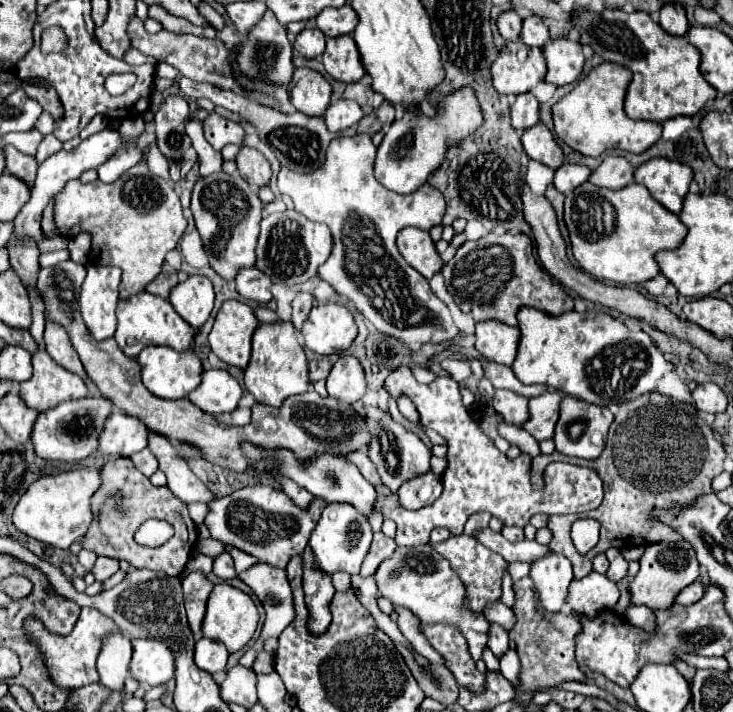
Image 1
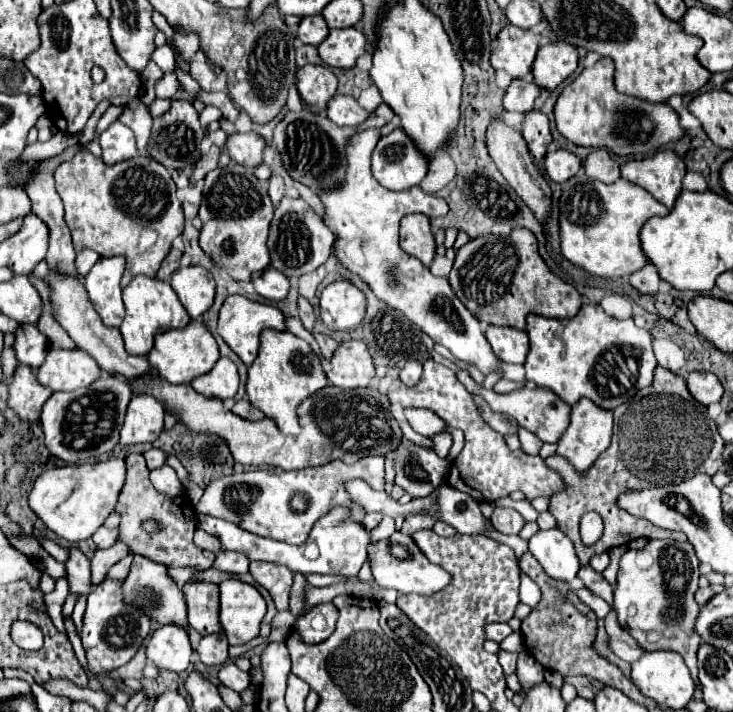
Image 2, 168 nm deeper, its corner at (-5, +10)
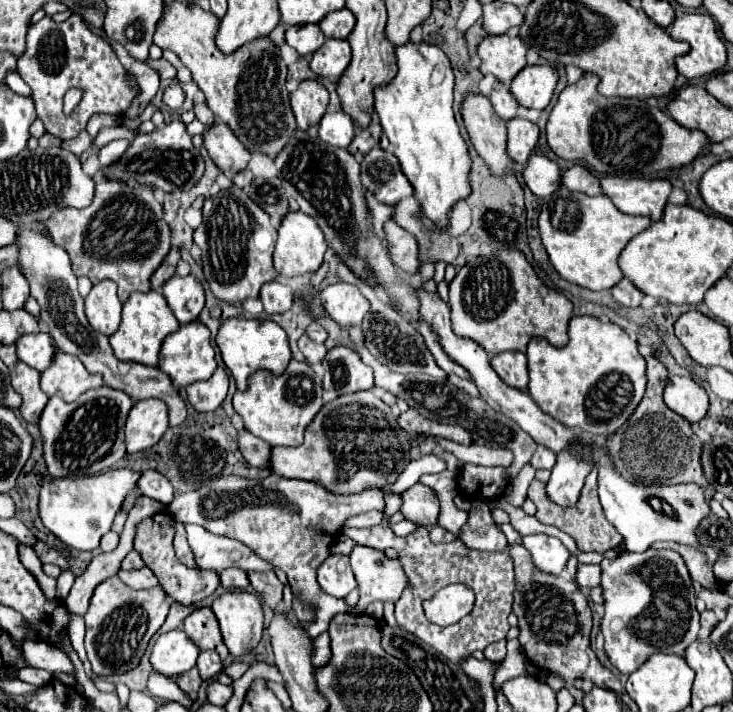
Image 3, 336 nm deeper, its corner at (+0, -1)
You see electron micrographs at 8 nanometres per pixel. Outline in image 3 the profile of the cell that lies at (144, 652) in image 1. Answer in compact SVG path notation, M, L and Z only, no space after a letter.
M183 630L161 634L151 650L151 666L163 676L179 676L195 666L199 648L185 636Z

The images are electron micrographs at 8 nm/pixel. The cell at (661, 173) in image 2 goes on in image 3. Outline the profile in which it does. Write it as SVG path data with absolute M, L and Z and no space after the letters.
M603 176L603 194L625 214L641 214L651 220L663 216L667 198L671 194L671 182L661 178L625 178L625 176Z

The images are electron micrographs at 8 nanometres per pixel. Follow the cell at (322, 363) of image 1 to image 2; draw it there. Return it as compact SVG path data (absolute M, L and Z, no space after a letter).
M312 333L312 335L314 335L314 339L316 339L318 345L320 345L320 353L322 353L322 357L328 361L328 359L332 357L334 349L338 347L338 343L336 343L332 337L328 337L326 333Z

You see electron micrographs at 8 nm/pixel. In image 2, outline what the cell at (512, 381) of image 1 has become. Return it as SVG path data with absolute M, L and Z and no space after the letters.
M407 361L400 371L400 379L407 387L417 384L422 374L423 364L418 361Z

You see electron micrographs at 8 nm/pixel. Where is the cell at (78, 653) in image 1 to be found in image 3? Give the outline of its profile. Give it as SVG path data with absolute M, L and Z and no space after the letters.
M117 576L107 578L93 592L89 610L85 612L85 650L97 676L113 676L133 670L147 650L151 636L161 628L169 612L161 586L151 590L133 590Z

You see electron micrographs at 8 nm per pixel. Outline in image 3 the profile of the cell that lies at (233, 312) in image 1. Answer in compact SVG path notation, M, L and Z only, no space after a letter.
M241 316L227 318L221 324L221 328L219 328L217 336L215 336L215 342L217 342L219 350L221 350L225 366L231 370L231 374L237 380L239 390L247 388L247 378L255 370L263 368L263 370L269 370L273 374L281 374L287 368L289 360L291 360L287 334L273 320L257 320L257 318L247 320L247 318L241 318Z

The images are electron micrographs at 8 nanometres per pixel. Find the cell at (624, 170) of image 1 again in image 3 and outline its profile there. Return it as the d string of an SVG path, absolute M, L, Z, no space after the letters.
M573 166L569 170L563 172L563 184L569 188L569 190L575 190L575 192L585 192L589 196L597 196L601 194L601 184L599 184L599 178L589 172L585 166Z

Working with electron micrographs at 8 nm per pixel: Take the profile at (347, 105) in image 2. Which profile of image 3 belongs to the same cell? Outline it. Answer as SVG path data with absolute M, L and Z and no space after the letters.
M327 112L319 122L319 138L329 146L347 148L355 136L355 124L345 112Z

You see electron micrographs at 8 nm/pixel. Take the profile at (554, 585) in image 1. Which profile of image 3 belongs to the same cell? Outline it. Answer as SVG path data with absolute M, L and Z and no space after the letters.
M535 534L535 536L523 536L523 546L531 552L533 564L551 576L559 576L569 560L569 550L553 536Z

